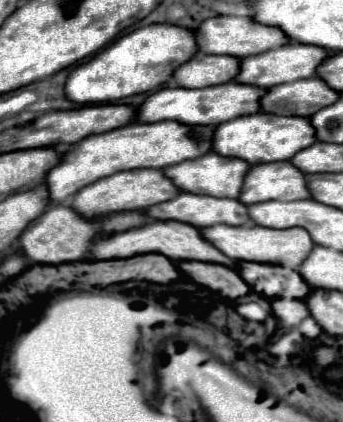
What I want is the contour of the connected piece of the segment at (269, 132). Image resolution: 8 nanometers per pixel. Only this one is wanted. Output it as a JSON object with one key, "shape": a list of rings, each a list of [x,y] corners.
{"shape":[[[254,113],[244,115],[226,123],[220,123],[214,131],[212,151],[222,157],[238,157],[250,165],[256,163],[272,163],[272,161],[288,161],[298,151],[310,147],[314,143],[314,127],[304,117],[278,117],[270,113]]]}

